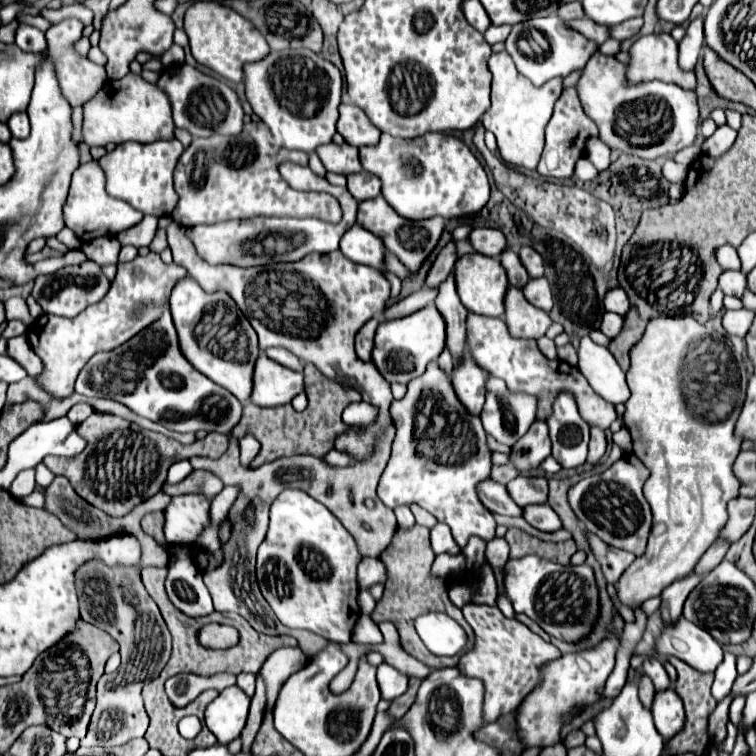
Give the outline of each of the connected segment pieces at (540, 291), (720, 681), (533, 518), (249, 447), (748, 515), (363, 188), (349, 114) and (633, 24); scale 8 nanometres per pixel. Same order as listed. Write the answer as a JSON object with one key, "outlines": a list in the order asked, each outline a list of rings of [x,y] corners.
{"outlines":[[[[541,276],[541,278],[531,278],[531,280],[525,284],[523,294],[525,294],[525,298],[527,298],[533,306],[537,306],[537,308],[541,308],[541,310],[545,310],[545,312],[549,312],[551,306],[553,306],[551,288],[549,288],[549,282],[547,282],[543,276]]],[[[725,654],[723,662],[715,670],[715,678],[711,687],[711,693],[717,702],[720,702],[729,694],[731,684],[733,684],[735,678],[737,678],[735,656],[733,654]]],[[[529,504],[523,508],[523,518],[537,530],[555,532],[561,528],[561,520],[549,504]]],[[[245,436],[245,438],[241,438],[239,440],[239,446],[241,446],[241,464],[245,466],[245,468],[249,468],[249,464],[251,464],[251,460],[257,456],[257,452],[259,452],[259,442],[253,438],[253,436]]],[[[733,498],[729,504],[727,504],[727,524],[725,528],[719,532],[719,538],[727,540],[727,542],[735,542],[739,540],[751,526],[753,522],[753,516],[755,516],[755,500],[751,498]]],[[[361,170],[347,176],[347,190],[355,196],[355,200],[361,202],[381,194],[381,182],[377,180],[377,176]]],[[[341,102],[339,104],[339,120],[337,120],[337,132],[349,142],[351,146],[369,146],[377,144],[381,132],[367,120],[365,112],[351,104]]],[[[629,18],[629,20],[613,26],[613,28],[611,28],[611,36],[623,42],[623,40],[635,36],[635,34],[641,30],[641,26],[643,26],[643,18]]]]}

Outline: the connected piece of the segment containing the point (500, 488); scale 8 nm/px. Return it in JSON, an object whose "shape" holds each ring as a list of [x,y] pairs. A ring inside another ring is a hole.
{"shape":[[[487,478],[477,484],[477,494],[483,506],[491,512],[503,514],[503,516],[521,516],[521,508],[513,504],[509,494],[505,492],[505,486],[495,482],[493,478]]]}

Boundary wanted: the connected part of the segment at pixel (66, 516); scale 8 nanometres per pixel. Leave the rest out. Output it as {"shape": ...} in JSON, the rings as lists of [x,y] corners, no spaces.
{"shape":[[[55,476],[53,482],[45,488],[45,506],[43,506],[47,512],[51,512],[53,516],[57,516],[71,532],[77,534],[77,538],[81,538],[83,542],[99,542],[99,540],[105,540],[113,534],[129,534],[129,536],[135,536],[141,544],[141,556],[143,556],[143,564],[149,566],[149,558],[155,558],[155,566],[165,566],[167,560],[169,560],[169,554],[153,540],[149,538],[143,530],[141,530],[141,516],[145,516],[149,512],[149,500],[145,504],[139,504],[137,508],[133,508],[127,516],[121,516],[121,518],[111,518],[107,516],[105,512],[97,510],[95,506],[91,506],[89,502],[85,502],[69,484],[69,480],[65,476]]]}

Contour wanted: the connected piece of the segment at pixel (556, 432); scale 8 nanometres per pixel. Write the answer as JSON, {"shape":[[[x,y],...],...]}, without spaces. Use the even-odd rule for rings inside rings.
{"shape":[[[559,394],[553,404],[553,416],[546,421],[553,442],[553,456],[563,468],[585,464],[589,426],[579,416],[571,394]]]}

